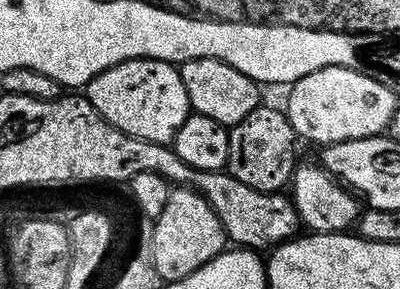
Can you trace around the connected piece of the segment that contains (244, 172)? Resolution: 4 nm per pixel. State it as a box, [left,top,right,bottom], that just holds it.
[226,104,298,192]

